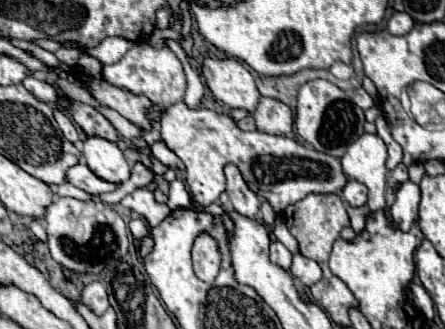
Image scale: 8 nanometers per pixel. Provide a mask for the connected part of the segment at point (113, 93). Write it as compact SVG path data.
M97 77L91 81L89 91L91 91L91 95L93 95L99 103L103 103L103 105L107 105L107 107L119 111L125 119L129 119L131 123L137 123L137 125L141 125L145 131L149 131L151 121L147 121L145 111L149 109L151 103L149 103L145 97L131 95L131 93L117 89L117 87L113 87L113 85L109 85L107 81L97 79Z

